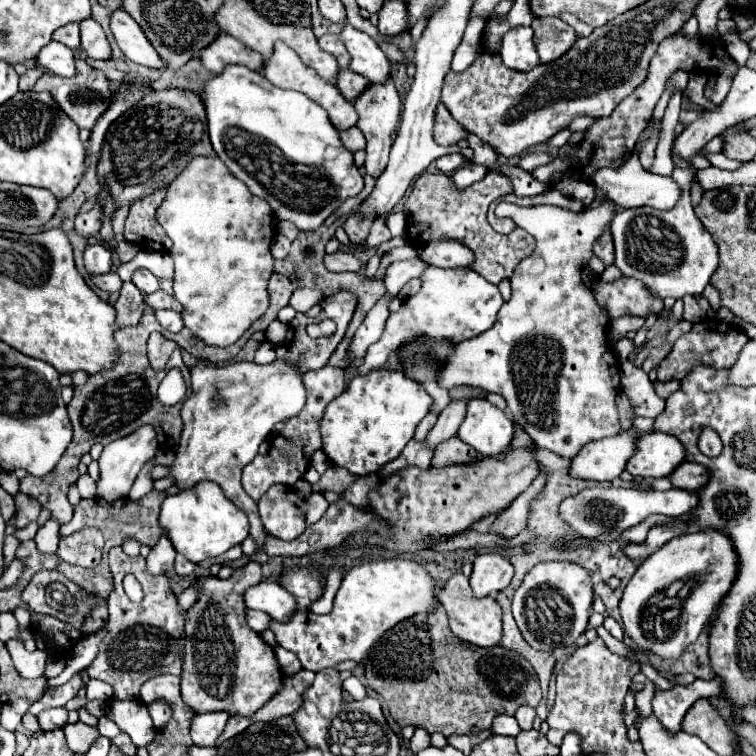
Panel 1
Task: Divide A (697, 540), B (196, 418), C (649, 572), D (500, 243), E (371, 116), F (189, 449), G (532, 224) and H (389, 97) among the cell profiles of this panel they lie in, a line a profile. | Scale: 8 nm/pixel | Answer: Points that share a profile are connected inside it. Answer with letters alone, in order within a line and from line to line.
A C
B F
D
E H
G

